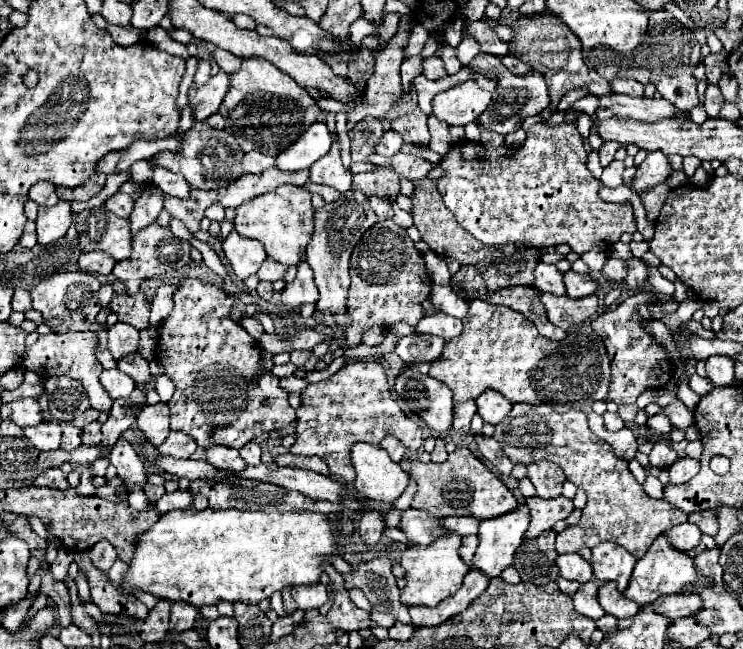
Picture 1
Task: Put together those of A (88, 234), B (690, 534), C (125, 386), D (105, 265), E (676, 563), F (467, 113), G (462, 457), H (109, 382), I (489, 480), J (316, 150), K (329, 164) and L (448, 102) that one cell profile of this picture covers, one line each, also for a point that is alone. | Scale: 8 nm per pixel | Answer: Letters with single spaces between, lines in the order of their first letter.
A
B
C H
D
E
F L
G I
J
K

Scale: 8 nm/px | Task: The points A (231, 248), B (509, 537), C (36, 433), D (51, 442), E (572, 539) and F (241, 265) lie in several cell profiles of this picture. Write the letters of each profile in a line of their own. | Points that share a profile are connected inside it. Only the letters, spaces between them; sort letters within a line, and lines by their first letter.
A F
B
C D
E

